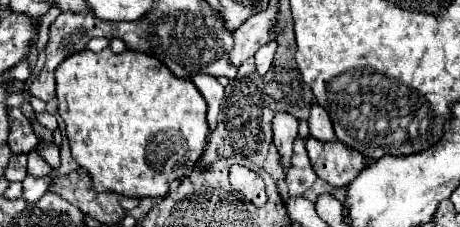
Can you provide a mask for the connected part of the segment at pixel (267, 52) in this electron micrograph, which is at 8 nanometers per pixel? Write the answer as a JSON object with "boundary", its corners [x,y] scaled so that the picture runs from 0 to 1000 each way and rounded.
{"boundary":[[[591,176],[591,185],[574,194],[574,203],[557,229],[552,264],[557,264],[557,308],[561,308],[561,326],[565,326],[565,335],[574,335],[574,326],[587,308],[587,291],[591,291],[591,273],[596,273],[600,211],[604,211],[604,194]]]}

